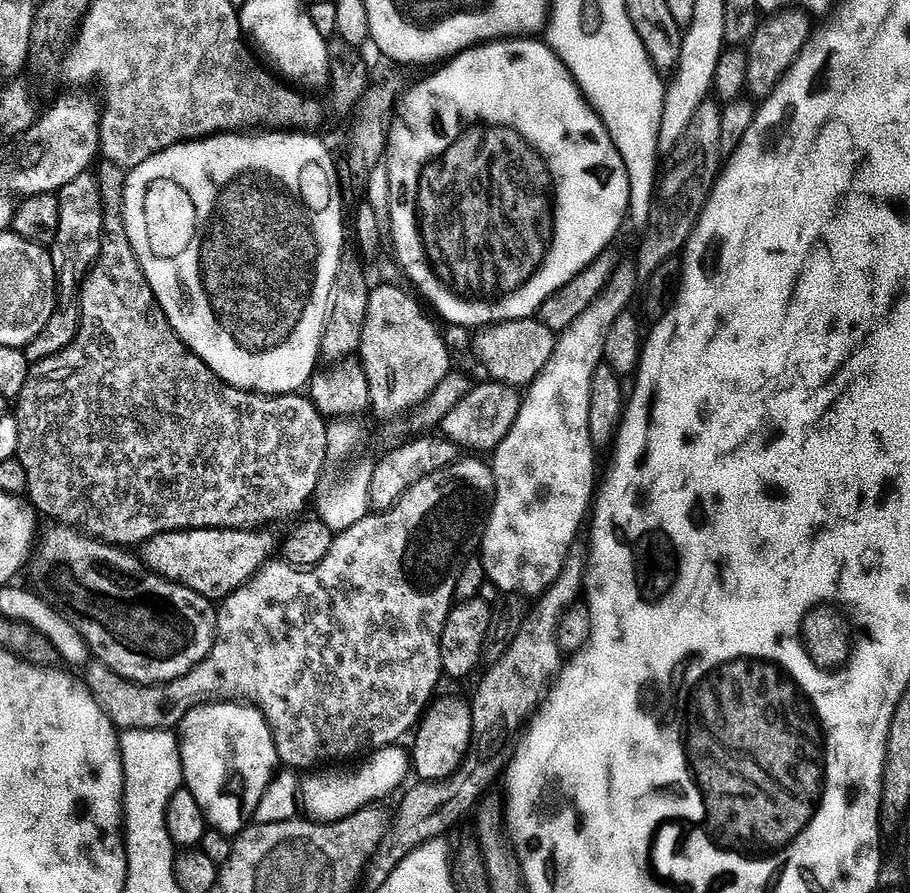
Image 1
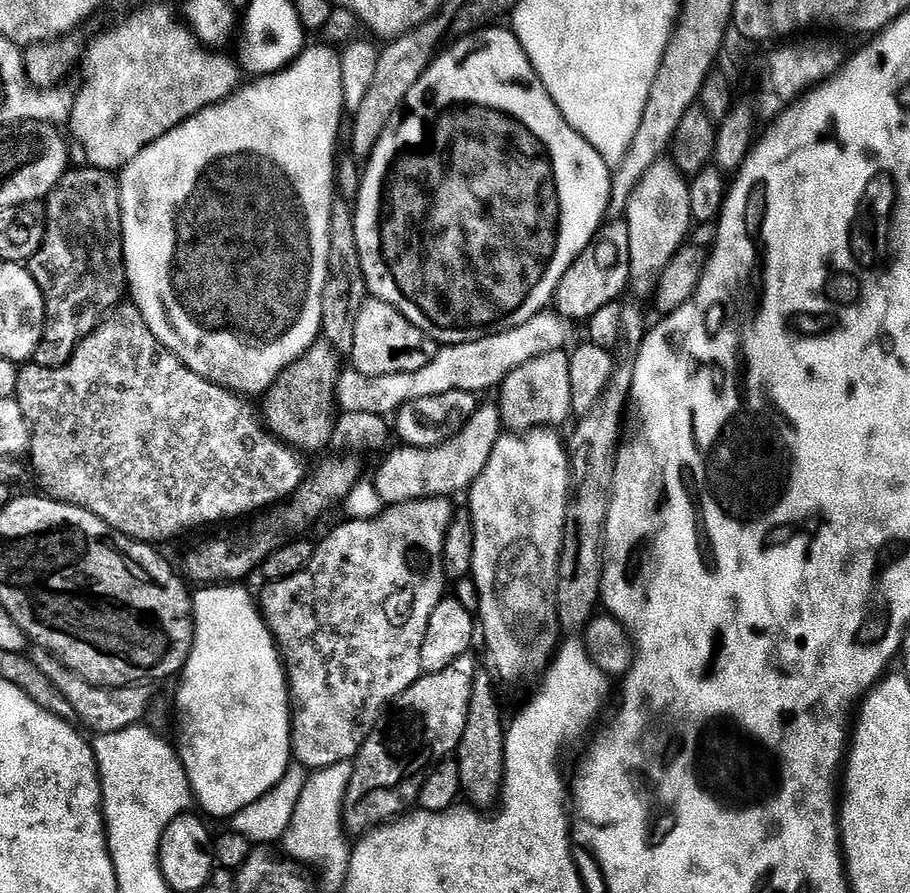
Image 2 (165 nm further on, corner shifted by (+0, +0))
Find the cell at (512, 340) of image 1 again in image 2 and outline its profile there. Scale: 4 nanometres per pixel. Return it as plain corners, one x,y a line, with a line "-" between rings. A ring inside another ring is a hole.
567,351
542,354
516,368
498,389
500,418
503,427
512,434
523,434
534,428
560,426
573,415
570,356

